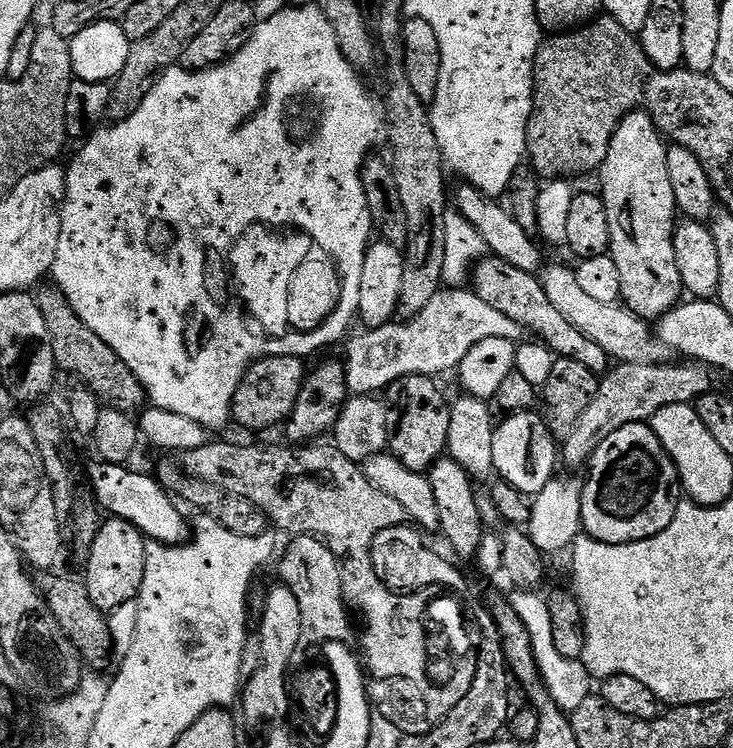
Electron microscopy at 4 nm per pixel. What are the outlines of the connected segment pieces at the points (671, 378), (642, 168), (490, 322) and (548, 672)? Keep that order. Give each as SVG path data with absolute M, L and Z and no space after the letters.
M665 362L662 364L617 363L615 367L600 380L598 394L594 394L594 402L590 402L590 406L586 406L586 411L582 413L582 418L578 418L578 426L574 426L574 430L569 436L563 437L563 463L565 460L565 462L572 467L569 469L572 470L580 470L576 469L580 467L583 469L585 465L591 461L593 454L598 450L598 446L602 442L606 442L606 438L610 438L610 434L622 430L622 426L651 422L663 407L673 406L675 403L692 404L698 397L705 396L706 393L713 391L714 384L712 384L711 376L713 373L709 371L704 364L700 362L680 362L684 364L672 363L673 362Z
M637 110L620 123L604 165L598 169L610 218L610 255L622 274L620 294L629 310L645 322L659 321L685 295L674 254L678 209L674 186L670 186L670 174L666 170L667 153L665 137L651 116Z
M441 287L440 291L434 294L434 298L430 298L430 303L426 306L426 310L422 310L422 314L400 322L404 324L396 323L389 322L369 327L364 330L368 332L362 333L361 336L354 337L355 335L353 335L347 341L347 344L349 343L348 360L343 361L343 366L344 372L348 375L349 393L370 396L380 394L383 388L391 389L396 381L407 376L439 377L439 372L448 372L451 368L452 371L459 369L462 358L466 358L466 354L470 354L470 350L474 350L474 346L478 346L478 342L486 342L486 338L506 338L516 342L521 339L519 336L522 334L521 324L514 318L508 318L501 311L494 310L494 306L490 306L490 302L482 302L482 298L467 287Z
M516 590L510 596L512 609L522 618L526 630L532 639L532 649L536 655L536 664L540 667L540 675L544 678L544 684L548 692L555 698L558 707L563 708L565 713L571 714L586 702L588 696L593 695L594 677L587 672L583 663L567 660L558 654L558 646L554 646L554 626L550 626L550 610L548 601L536 590Z

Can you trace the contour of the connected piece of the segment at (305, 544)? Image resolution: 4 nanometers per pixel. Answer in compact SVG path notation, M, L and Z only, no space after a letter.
M297 536L283 553L280 574L285 585L299 598L303 626L318 644L327 642L351 643L354 636L350 609L343 596L341 562L336 553L317 536Z

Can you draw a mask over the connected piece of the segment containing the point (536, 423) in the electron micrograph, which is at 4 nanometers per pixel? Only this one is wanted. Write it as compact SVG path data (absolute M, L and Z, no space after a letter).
M539 411L514 412L496 424L494 434L494 472L503 483L535 497L557 475L558 440Z

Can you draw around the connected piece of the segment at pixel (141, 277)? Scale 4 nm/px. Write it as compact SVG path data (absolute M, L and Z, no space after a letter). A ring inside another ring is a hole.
M315 3L304 4L301 8L284 8L281 12L273 14L269 20L261 19L256 28L252 31L250 42L238 50L230 59L225 60L223 64L218 64L214 68L203 70L189 70L184 66L173 66L157 80L154 90L146 94L144 101L128 113L124 120L117 120L111 126L101 127L99 130L91 133L83 141L84 149L77 154L72 160L72 165L67 165L66 175L68 185L64 191L64 202L60 210L60 237L58 238L58 254L52 264L50 273L51 279L58 285L61 292L90 330L102 338L102 342L109 344L124 362L126 362L135 376L139 377L140 384L143 385L147 399L155 407L162 410L170 410L174 414L182 414L186 418L194 418L205 430L220 428L224 423L229 423L232 414L232 399L238 390L238 386L244 380L245 374L249 368L261 360L263 356L298 356L308 358L311 352L316 352L319 348L324 348L327 344L332 344L335 340L343 341L349 335L348 327L352 324L352 319L357 319L360 310L360 295L362 294L362 266L368 253L368 246L374 236L374 221L364 193L364 178L362 169L365 160L373 155L375 146L379 140L383 141L386 136L386 108L383 103L380 104L374 97L368 93L366 85L360 81L361 73L344 57L340 49L338 38L334 34L334 26L326 18L326 14ZM192 316L192 332L184 333L188 328L188 319Z

